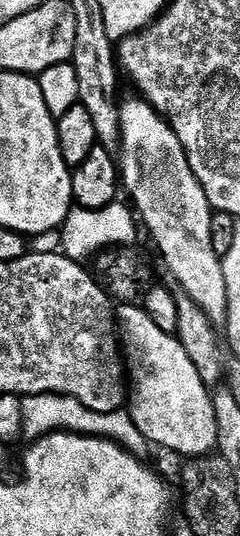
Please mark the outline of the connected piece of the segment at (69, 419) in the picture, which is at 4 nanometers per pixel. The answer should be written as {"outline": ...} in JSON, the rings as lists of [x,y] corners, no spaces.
{"outline":[[[43,393],[37,397],[25,397],[22,400],[24,412],[23,436],[28,439],[39,439],[51,433],[81,433],[84,437],[102,437],[113,441],[128,453],[144,455],[150,449],[150,442],[138,431],[131,412],[119,409],[113,413],[95,413],[87,409],[78,399],[60,397],[57,393]]]}

